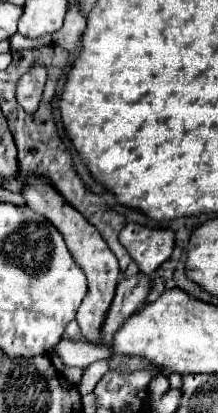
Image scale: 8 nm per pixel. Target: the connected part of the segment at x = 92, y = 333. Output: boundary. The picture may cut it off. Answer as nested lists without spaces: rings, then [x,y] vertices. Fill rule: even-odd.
[[[29,175],[23,181],[21,195],[23,195],[27,207],[31,207],[35,213],[41,213],[43,217],[47,217],[61,231],[61,235],[65,237],[65,243],[67,243],[73,259],[85,271],[87,281],[89,281],[89,291],[87,291],[85,301],[81,303],[81,307],[77,311],[77,323],[81,327],[83,337],[89,343],[99,345],[99,341],[101,341],[101,325],[103,325],[103,319],[107,315],[107,309],[109,309],[109,305],[113,301],[115,285],[117,285],[117,279],[119,279],[119,263],[117,263],[117,257],[113,257],[111,249],[105,245],[105,241],[97,233],[97,229],[93,229],[93,225],[77,209],[73,209],[73,205],[69,205],[63,199],[63,195],[53,187],[53,183],[47,177]]]

